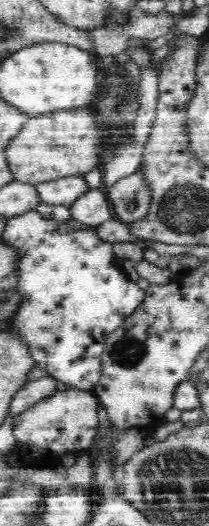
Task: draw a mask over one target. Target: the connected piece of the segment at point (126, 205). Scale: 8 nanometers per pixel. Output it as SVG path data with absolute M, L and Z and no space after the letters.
M146 167L112 183L106 192L115 218L126 224L146 218L154 199Z

